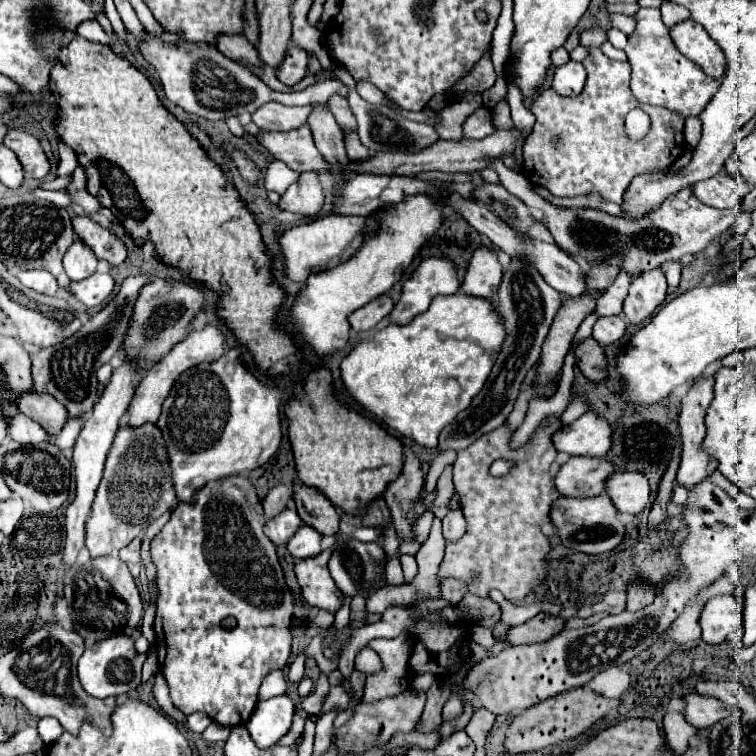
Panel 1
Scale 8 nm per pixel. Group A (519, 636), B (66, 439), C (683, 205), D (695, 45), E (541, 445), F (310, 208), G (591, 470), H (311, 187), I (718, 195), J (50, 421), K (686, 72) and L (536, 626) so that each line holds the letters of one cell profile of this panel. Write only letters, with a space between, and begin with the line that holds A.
A L
B
C
D
E
F H
G
I
J
K

